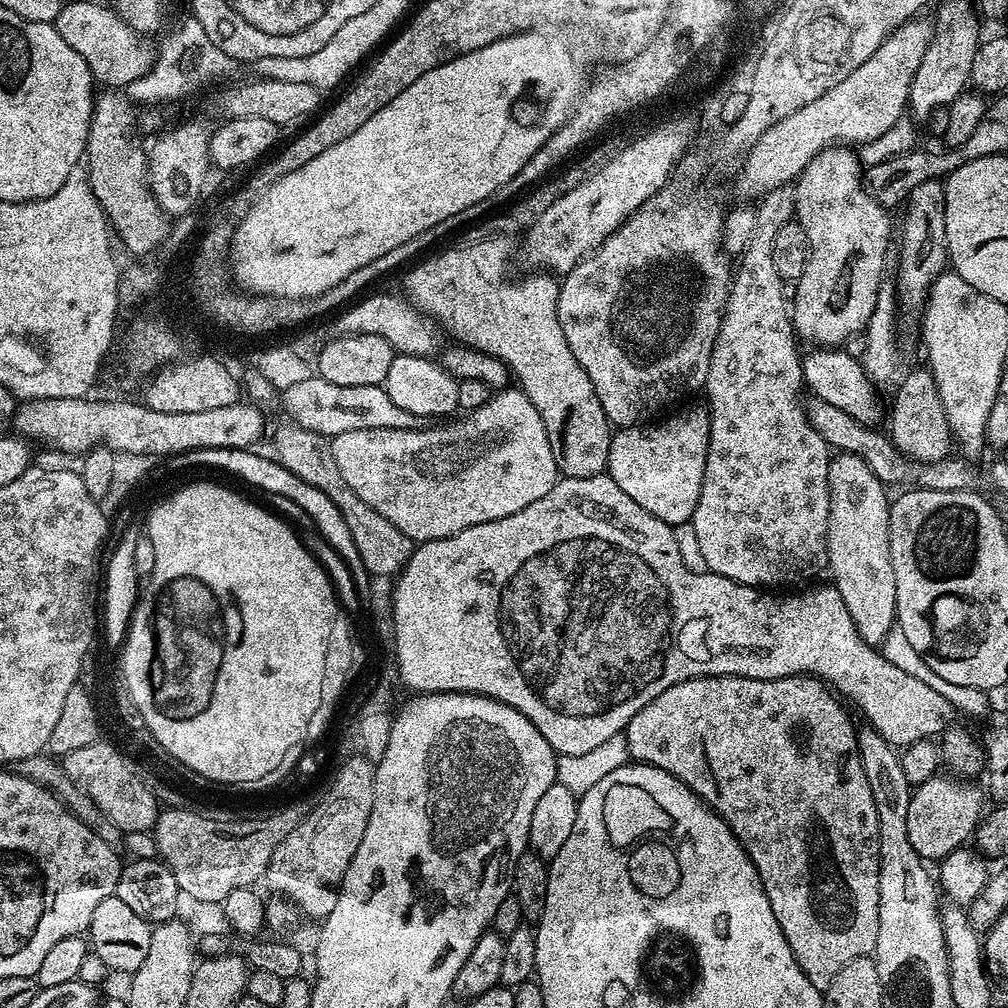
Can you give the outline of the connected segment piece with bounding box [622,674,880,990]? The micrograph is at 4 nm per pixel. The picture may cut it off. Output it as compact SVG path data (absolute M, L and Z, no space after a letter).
M699 676L686 682L678 682L658 698L646 702L634 718L630 718L622 735L628 743L628 755L633 761L642 764L653 764L655 768L674 774L691 792L699 793L700 789L700 744L704 747L704 760L708 763L708 772L712 781L708 789L702 792L703 799L728 823L728 829L738 838L738 842L746 850L746 854L754 862L758 870L758 878L766 890L766 898L770 898L770 910L774 910L774 918L778 918L778 926L782 926L782 934L786 934L786 942L790 942L790 950L798 962L800 970L814 982L818 989L827 988L831 980L846 966L846 962L854 962L854 958L872 956L878 942L878 878L880 877L880 835L878 834L878 810L874 806L874 794L870 790L870 782L866 778L866 770L862 770L862 758L856 734L857 725L852 725L846 709L840 705L841 697L823 680L809 676L787 676L777 680L755 680L745 676Z

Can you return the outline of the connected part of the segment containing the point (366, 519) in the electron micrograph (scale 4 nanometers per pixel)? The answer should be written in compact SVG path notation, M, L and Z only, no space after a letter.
M286 422L275 432L274 444L277 452L275 455L280 464L310 486L317 487L341 511L342 518L346 520L346 526L350 528L354 546L357 547L359 557L362 558L362 564L366 566L369 575L374 578L376 576L392 578L399 575L412 556L414 542L354 494L354 490L347 485L346 478L339 473L338 462L334 459L329 439L293 422Z

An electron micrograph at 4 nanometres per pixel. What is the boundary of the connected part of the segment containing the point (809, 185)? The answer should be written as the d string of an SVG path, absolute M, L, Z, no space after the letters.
M829 146L824 148L809 162L800 173L798 179L794 184L794 191L796 195L796 212L795 223L802 226L802 230L806 230L806 238L808 239L808 261L806 262L806 270L802 274L800 280L795 281L794 288L796 288L796 301L794 299L790 304L790 313L792 320L792 327L795 335L801 341L809 340L812 346L844 346L851 336L859 337L867 328L870 322L870 314L874 314L874 302L878 302L878 290L880 289L884 276L884 263L888 260L888 239L892 236L892 220L889 209L880 205L868 193L868 189L864 186L864 172L860 163L859 155L851 147L848 146Z

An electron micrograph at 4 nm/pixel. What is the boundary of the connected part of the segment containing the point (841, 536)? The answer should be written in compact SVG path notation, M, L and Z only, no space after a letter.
M849 452L833 455L828 462L828 489L830 490L830 518L828 519L828 566L827 571L832 572L831 583L842 594L842 602L846 602L846 610L850 610L850 618L854 618L854 626L858 634L867 644L880 646L896 623L896 591L894 590L894 566L890 558L890 526L888 525L888 510L890 507L890 496L887 496L886 485L879 480L870 470L870 466L862 457L855 456Z

